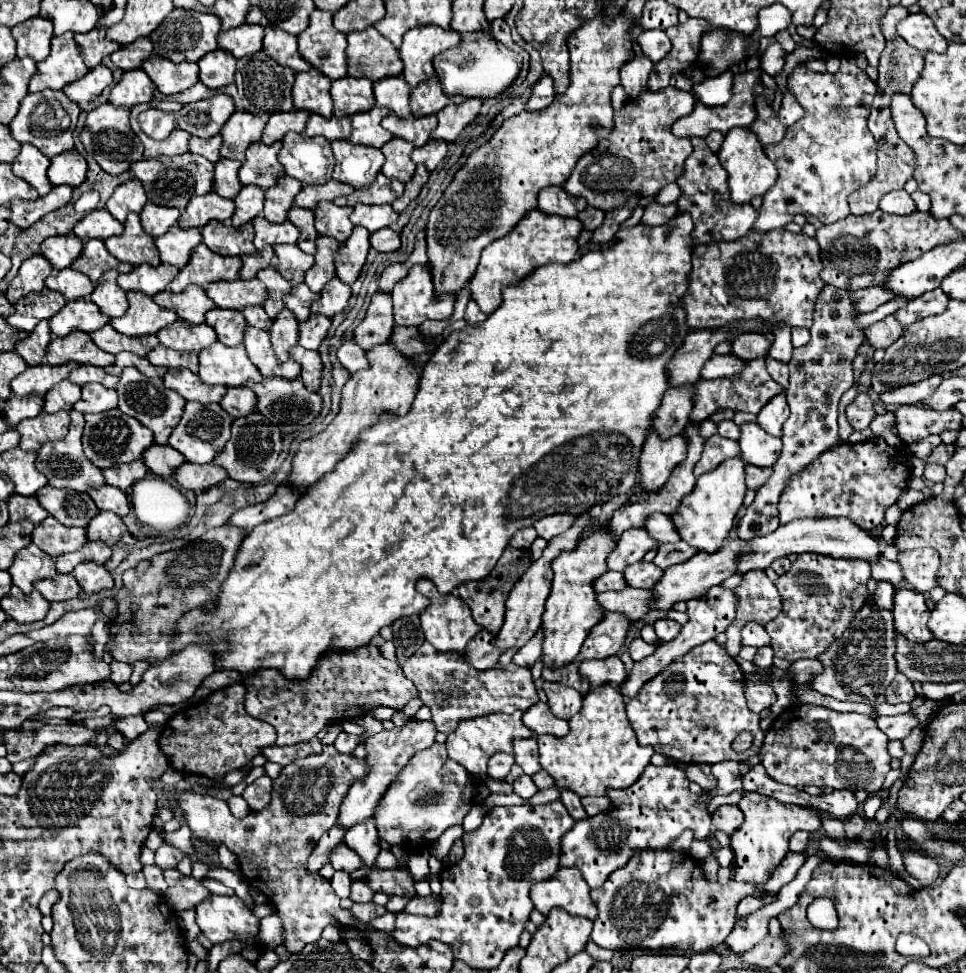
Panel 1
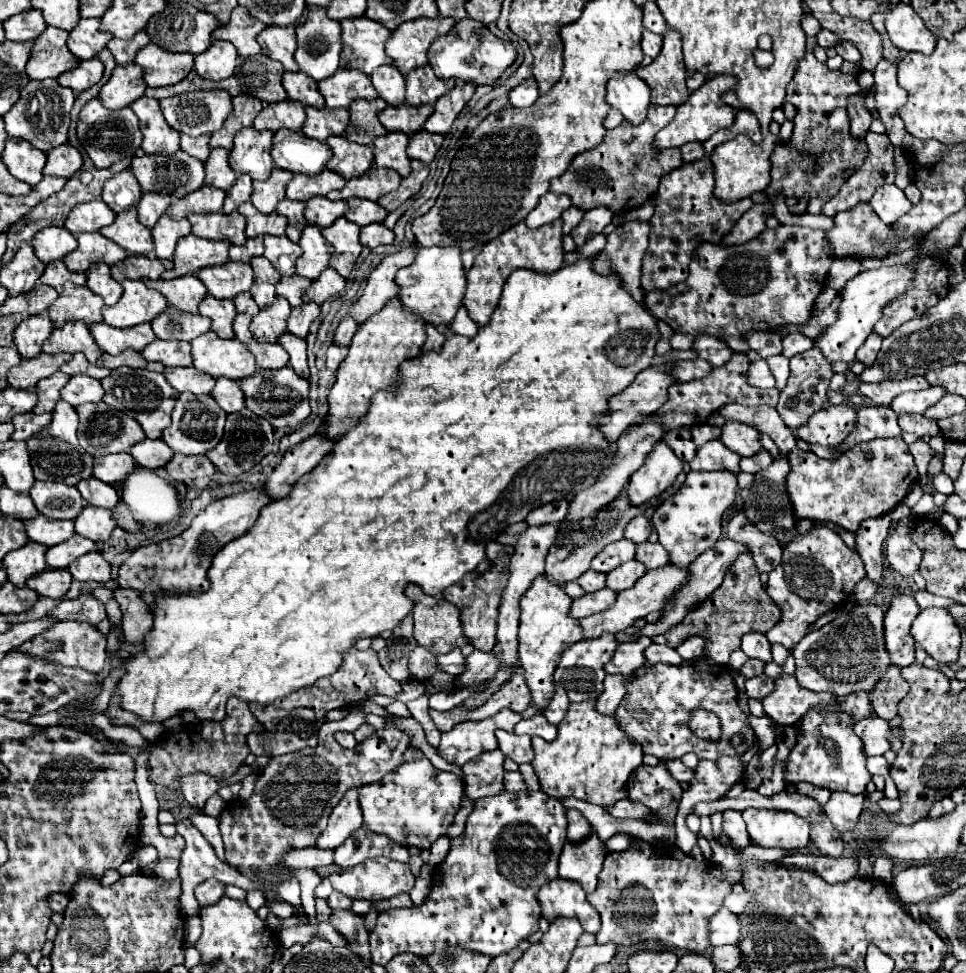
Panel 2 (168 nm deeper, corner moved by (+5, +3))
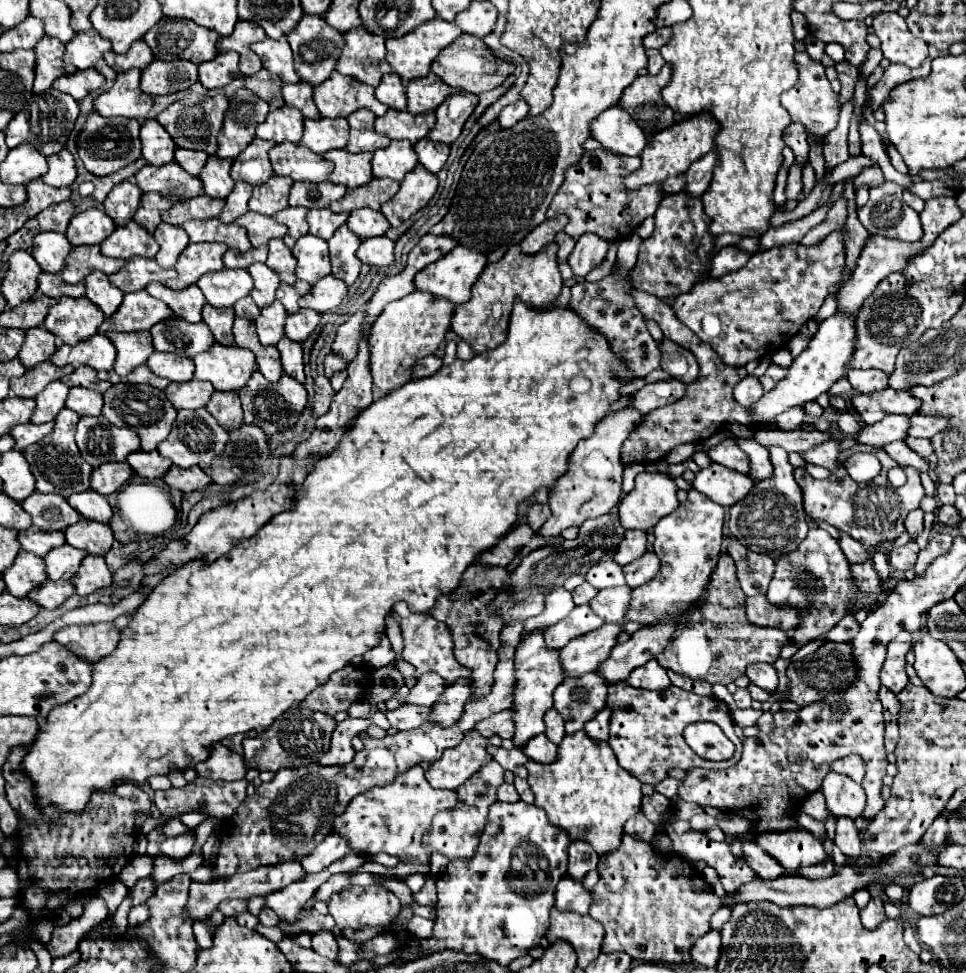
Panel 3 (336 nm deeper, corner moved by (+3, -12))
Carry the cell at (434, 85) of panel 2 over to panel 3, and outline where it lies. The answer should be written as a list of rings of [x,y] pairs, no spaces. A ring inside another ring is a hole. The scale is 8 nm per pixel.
[[[429,74],[425,78],[415,78],[407,86],[407,100],[409,100],[409,112],[411,114],[425,114],[439,108],[439,104],[451,96],[455,90],[443,84],[435,74]]]

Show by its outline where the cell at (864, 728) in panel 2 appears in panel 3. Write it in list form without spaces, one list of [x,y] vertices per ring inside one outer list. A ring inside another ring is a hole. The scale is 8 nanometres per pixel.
[[[845,756],[845,758],[837,760],[837,762],[833,762],[831,770],[847,774],[855,782],[861,782],[863,776],[865,776],[865,760],[861,760],[861,756]]]

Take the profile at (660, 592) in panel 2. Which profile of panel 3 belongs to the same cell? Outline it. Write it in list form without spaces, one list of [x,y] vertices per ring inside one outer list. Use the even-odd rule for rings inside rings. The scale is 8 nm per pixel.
[[[621,620],[619,624],[603,624],[601,628],[587,632],[585,636],[577,636],[577,640],[571,640],[565,648],[561,648],[565,676],[581,676],[597,670],[617,644],[617,636],[623,632],[627,622],[629,620]]]

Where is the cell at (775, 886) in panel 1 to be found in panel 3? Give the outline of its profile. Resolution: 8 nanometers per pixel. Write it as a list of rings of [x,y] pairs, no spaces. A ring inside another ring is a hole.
[[[721,906],[713,916],[711,916],[711,928],[715,930],[721,930],[723,924],[731,918],[731,908],[729,906]]]

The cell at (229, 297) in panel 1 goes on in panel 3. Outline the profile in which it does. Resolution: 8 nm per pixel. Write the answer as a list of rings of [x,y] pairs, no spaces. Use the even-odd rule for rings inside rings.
[[[219,270],[199,278],[197,286],[215,308],[229,308],[253,290],[253,278],[247,270]]]

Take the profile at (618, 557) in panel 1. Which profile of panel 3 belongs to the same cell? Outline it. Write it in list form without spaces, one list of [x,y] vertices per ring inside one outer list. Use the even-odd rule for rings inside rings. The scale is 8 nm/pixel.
[[[607,560],[607,562],[595,564],[585,578],[587,578],[587,582],[589,582],[591,586],[595,586],[597,590],[611,588],[611,586],[623,586],[623,584],[625,584],[623,566],[617,564],[615,560]]]

